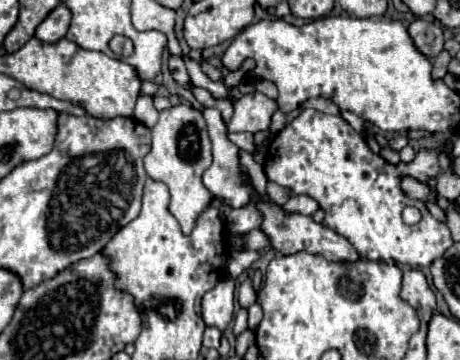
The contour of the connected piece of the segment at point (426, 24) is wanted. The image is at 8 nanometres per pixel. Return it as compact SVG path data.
M416 18L408 26L408 34L414 40L418 52L422 52L428 60L434 60L444 50L444 36L442 29L434 22Z

